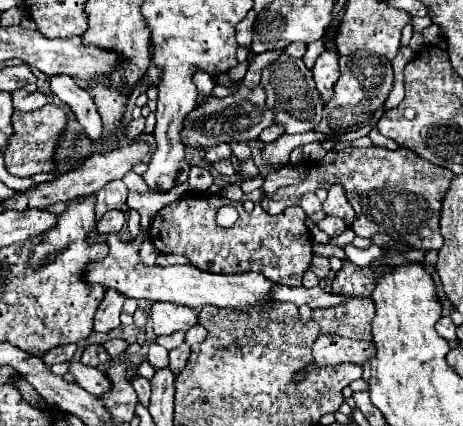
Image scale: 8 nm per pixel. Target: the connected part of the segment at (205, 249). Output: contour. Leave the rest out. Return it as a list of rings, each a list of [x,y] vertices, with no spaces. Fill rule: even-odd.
[[[187,193],[177,201],[165,205],[149,225],[149,241],[159,253],[185,255],[191,265],[211,273],[243,273],[259,271],[277,285],[301,287],[303,273],[309,269],[313,253],[311,233],[305,227],[305,211],[301,207],[289,207],[281,215],[269,215],[259,205],[261,195],[253,193],[255,209],[247,213],[241,201],[229,201],[211,193]],[[221,205],[233,205],[239,211],[239,219],[233,227],[223,229],[215,223],[215,213]]]

